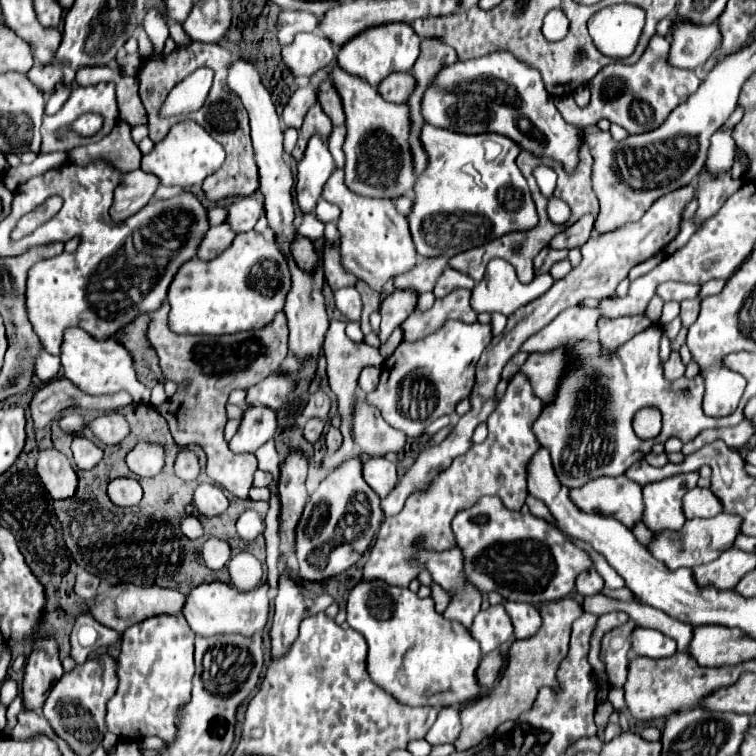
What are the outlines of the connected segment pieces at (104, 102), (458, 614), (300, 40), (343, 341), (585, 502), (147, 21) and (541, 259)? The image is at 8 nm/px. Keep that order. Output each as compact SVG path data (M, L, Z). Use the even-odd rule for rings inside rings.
M97 83L97 85L89 85L89 87L77 87L71 91L67 103L61 107L59 113L45 117L43 119L43 127L41 127L41 135L43 135L43 143L41 143L41 151L49 153L49 151L71 151L79 145L87 145L87 143L97 143L99 139L103 139L103 135L111 133L111 127L115 127L115 123L119 121L119 111L117 111L117 99L115 99L115 83ZM83 113L99 113L103 117L103 127L99 133L95 133L93 137L77 137L75 133L67 133L63 139L57 137L57 131L69 123L73 123L77 117L81 117Z
M455 547L443 553L425 553L425 565L433 575L433 581L451 595L451 603L445 609L443 617L463 623L463 627L471 629L473 617L479 613L483 597L479 589L471 587L471 583L467 583L467 577L463 575L463 551Z
M319 31L315 33L299 33L293 43L281 49L281 59L293 73L299 85L303 85L319 67L327 67L335 59L335 51L329 39L325 39Z
M331 321L329 325L329 331L327 331L327 337L325 337L325 343L323 343L323 351L325 351L325 357L327 357L327 377L329 377L329 387L331 391L337 395L339 399L339 413L341 413L341 433L345 437L341 449L329 457L327 461L323 461L323 467L337 467L339 463L343 463L347 457L351 457L355 453L355 443L351 439L351 413L353 413L353 401L355 401L355 395L359 395L359 387L357 387L357 377L359 377L359 371L363 367L381 367L383 363L383 357L379 353L379 349L373 349L371 345L361 345L361 343L353 343L347 335L345 335L345 323L343 321Z
M625 475L599 477L579 489L571 489L571 501L579 511L595 511L595 515L611 515L627 529L643 521L643 487Z
M151 9L145 19L143 19L143 27L145 27L145 33L149 35L151 43L153 43L153 53L151 57L153 59L163 59L163 47L165 47L165 39L169 37L169 23L167 19L163 17L161 9Z
M545 247L537 257L535 257L535 271L539 273L547 273L551 269L551 265L555 261L559 261L561 257L567 257L567 251L555 251L551 247Z

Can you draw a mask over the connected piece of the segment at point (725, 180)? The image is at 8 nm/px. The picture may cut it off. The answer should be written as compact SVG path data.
M701 171L699 185L697 185L697 199L699 209L695 213L695 227L699 229L711 215L717 215L717 211L723 207L723 203L741 187L741 179L733 181L729 173L721 177L711 177L709 173Z

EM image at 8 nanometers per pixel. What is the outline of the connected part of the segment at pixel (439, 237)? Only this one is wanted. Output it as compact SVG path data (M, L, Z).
M429 123L423 125L419 139L427 153L427 167L417 177L417 183L413 187L415 203L411 207L407 221L415 249L421 257L439 257L439 255L453 257L457 253L469 251L471 247L485 245L509 231L527 231L537 223L537 211L527 181L521 175L519 167L515 165L515 157L521 151L517 143L511 143L511 139L495 133L468 135L437 129L431 127Z

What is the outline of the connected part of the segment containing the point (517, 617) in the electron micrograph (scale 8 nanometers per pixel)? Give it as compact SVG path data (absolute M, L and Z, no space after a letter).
M505 601L505 611L509 613L515 629L517 639L527 639L529 635L535 635L535 631L541 627L541 617L535 605L531 603L511 603Z

